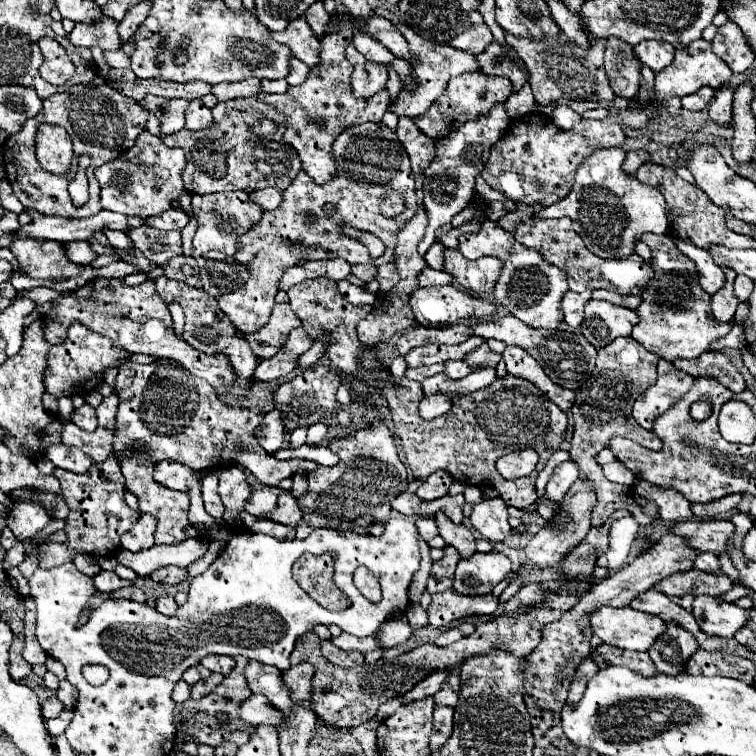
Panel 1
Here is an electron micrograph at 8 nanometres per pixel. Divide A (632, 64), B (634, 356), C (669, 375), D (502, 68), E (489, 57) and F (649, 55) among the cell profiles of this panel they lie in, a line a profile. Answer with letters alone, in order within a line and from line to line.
A
B
C
D E
F

